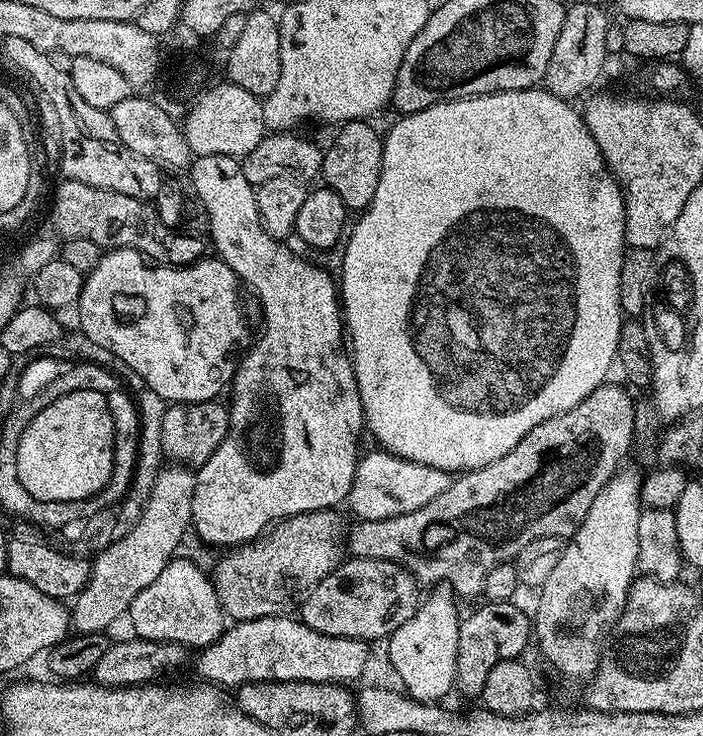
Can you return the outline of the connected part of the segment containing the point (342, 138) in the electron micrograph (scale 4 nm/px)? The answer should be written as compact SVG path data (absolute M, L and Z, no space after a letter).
M349 120L339 125L336 137L323 149L324 167L322 180L329 188L333 188L342 198L349 210L363 210L374 198L374 190L378 190L378 178L382 174L382 158L384 142L381 133L371 128L368 120Z

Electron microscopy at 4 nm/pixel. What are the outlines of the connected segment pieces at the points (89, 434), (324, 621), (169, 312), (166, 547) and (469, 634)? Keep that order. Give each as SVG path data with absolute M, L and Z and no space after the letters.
M78 390L62 394L54 402L50 402L46 410L35 413L33 420L21 434L21 441L15 444L18 478L34 498L46 502L68 503L71 500L88 500L110 482L113 438L114 422L110 418L110 406L105 393Z
M348 558L337 566L326 578L319 580L314 590L304 599L298 609L299 619L303 620L310 630L318 630L318 634L330 634L338 638L354 638L375 642L383 641L392 635L402 622L414 618L422 599L422 588L415 576L411 576L401 564L392 560L362 560Z
M113 248L101 255L98 263L93 266L91 272L83 277L84 285L81 288L78 309L80 308L79 331L90 338L90 341L98 343L110 350L111 354L134 370L154 390L161 401L172 404L200 404L207 400L215 400L220 396L219 392L229 387L234 375L234 360L232 364L231 352L248 336L248 328L244 325L244 316L240 313L240 288L242 284L237 279L234 270L224 264L219 258L201 258L195 264L187 266L157 266L149 262L143 252L135 252L133 248Z
M188 466L171 467L157 474L136 525L91 561L89 580L70 604L70 624L77 633L107 633L108 627L127 613L134 598L138 598L179 553L176 551L192 523L196 472Z
M484 602L477 612L463 617L458 630L455 691L464 696L479 697L486 686L486 678L500 660L523 657L524 647L533 639L534 624L516 602Z

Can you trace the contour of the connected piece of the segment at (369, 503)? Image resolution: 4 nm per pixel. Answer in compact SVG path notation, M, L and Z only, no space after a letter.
M365 451L356 461L354 480L346 501L347 507L352 507L353 514L360 520L381 520L394 518L398 514L410 514L410 510L426 506L426 502L438 498L442 490L452 485L453 477L447 472L404 460L392 452L375 451Z

